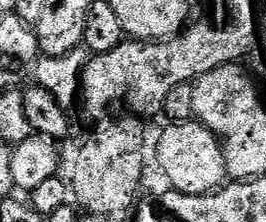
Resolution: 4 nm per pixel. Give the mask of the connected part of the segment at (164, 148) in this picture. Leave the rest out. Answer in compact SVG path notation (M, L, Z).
M198 119L167 123L164 126L163 134L155 145L155 157L171 184L168 186L174 192L198 197L216 192L228 180L228 175L223 143L215 136L215 132Z

